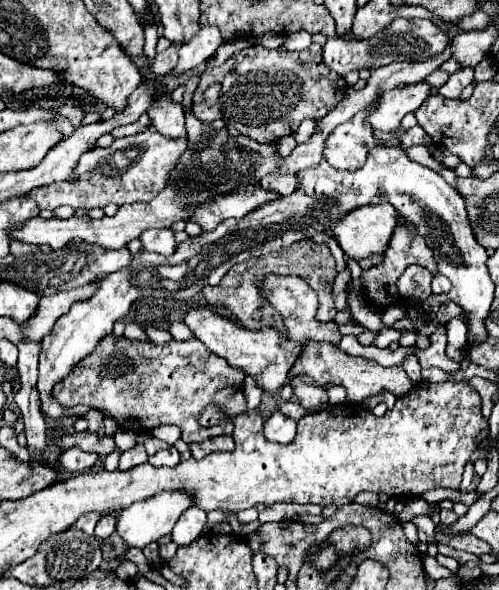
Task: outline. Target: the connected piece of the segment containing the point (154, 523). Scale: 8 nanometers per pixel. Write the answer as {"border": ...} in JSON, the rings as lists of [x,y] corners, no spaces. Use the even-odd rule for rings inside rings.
{"border":[[[157,493],[157,497],[151,497],[149,501],[139,501],[127,507],[117,519],[117,533],[129,547],[143,549],[145,545],[161,539],[163,535],[169,535],[181,513],[191,505],[193,505],[193,497],[189,497],[189,493]]]}

